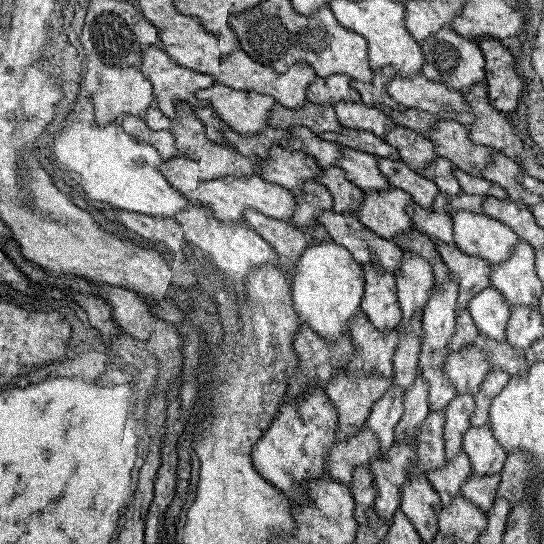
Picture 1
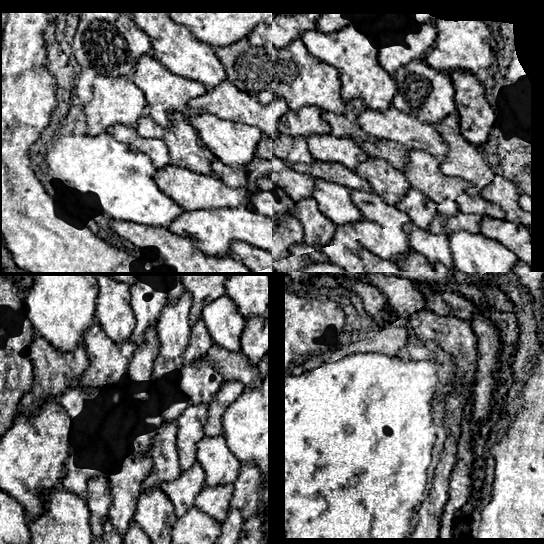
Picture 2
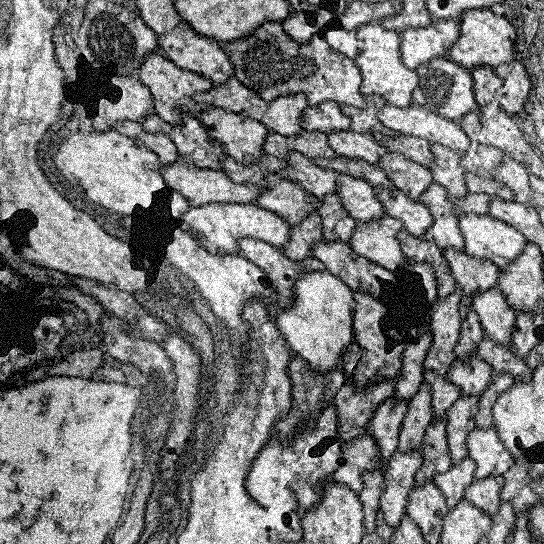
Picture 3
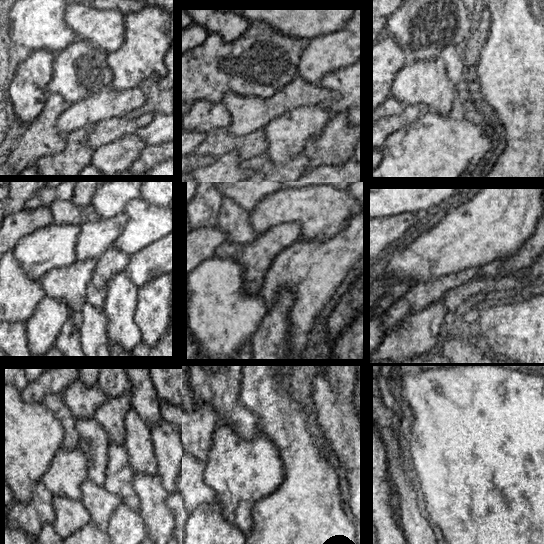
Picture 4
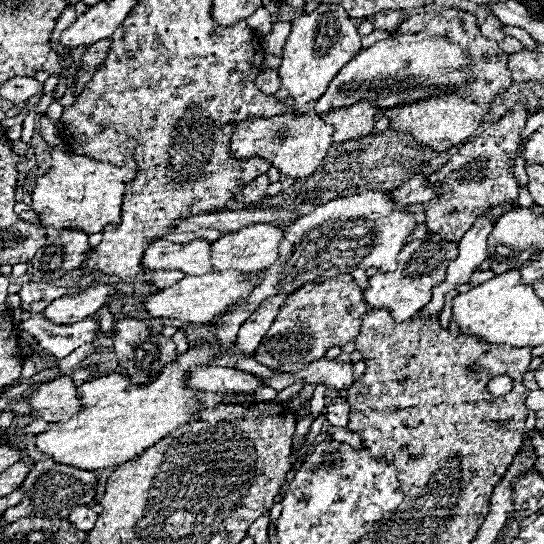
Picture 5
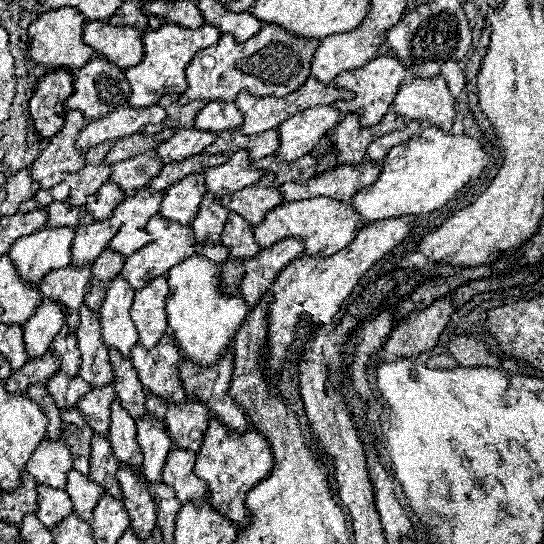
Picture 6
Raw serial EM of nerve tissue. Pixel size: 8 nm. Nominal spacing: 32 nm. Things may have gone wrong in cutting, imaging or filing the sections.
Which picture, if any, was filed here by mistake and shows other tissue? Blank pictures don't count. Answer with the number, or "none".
5

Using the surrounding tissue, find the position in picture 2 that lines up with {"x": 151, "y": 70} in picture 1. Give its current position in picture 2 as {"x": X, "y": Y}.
{"x": 142, "y": 78}

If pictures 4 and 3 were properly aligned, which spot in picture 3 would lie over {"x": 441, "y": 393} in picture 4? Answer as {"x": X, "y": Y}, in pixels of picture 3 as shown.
{"x": 105, "y": 403}

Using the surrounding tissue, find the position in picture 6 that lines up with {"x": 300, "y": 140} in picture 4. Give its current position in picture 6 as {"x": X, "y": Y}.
{"x": 315, "y": 138}

